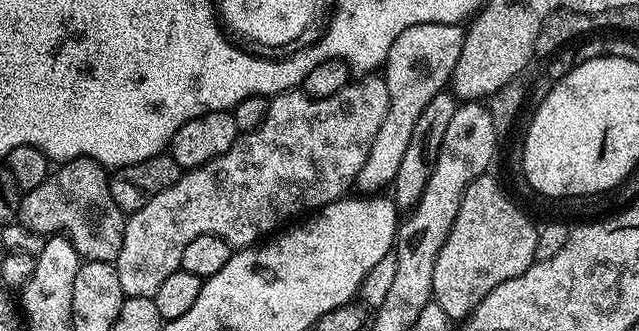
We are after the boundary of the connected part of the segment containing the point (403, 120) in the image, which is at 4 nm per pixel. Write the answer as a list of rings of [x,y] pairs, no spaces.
[[[420,24],[403,30],[403,34],[391,42],[391,50],[383,65],[383,79],[389,95],[387,118],[383,118],[383,126],[379,126],[375,142],[371,142],[369,157],[355,179],[356,187],[361,187],[362,193],[377,194],[392,185],[395,174],[399,174],[399,165],[403,163],[403,154],[411,142],[419,114],[427,107],[427,102],[431,102],[435,94],[446,91],[452,81],[462,39],[462,33],[457,32],[454,25]]]

